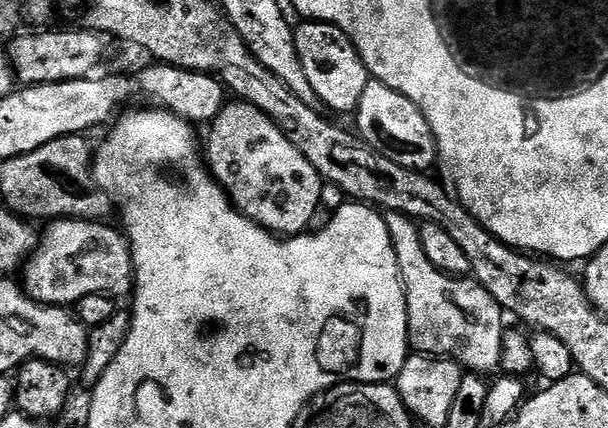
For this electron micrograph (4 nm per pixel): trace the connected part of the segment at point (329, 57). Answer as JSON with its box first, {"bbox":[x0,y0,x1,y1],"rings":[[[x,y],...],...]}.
{"bbox":[293,21,371,115],"rings":[[[301,21],[294,26],[293,36],[303,73],[307,73],[307,82],[311,84],[311,89],[315,89],[318,104],[322,108],[330,107],[341,115],[348,111],[349,114],[356,112],[359,97],[363,97],[363,89],[367,89],[371,76],[347,33],[343,33],[343,29],[333,23]]]}

